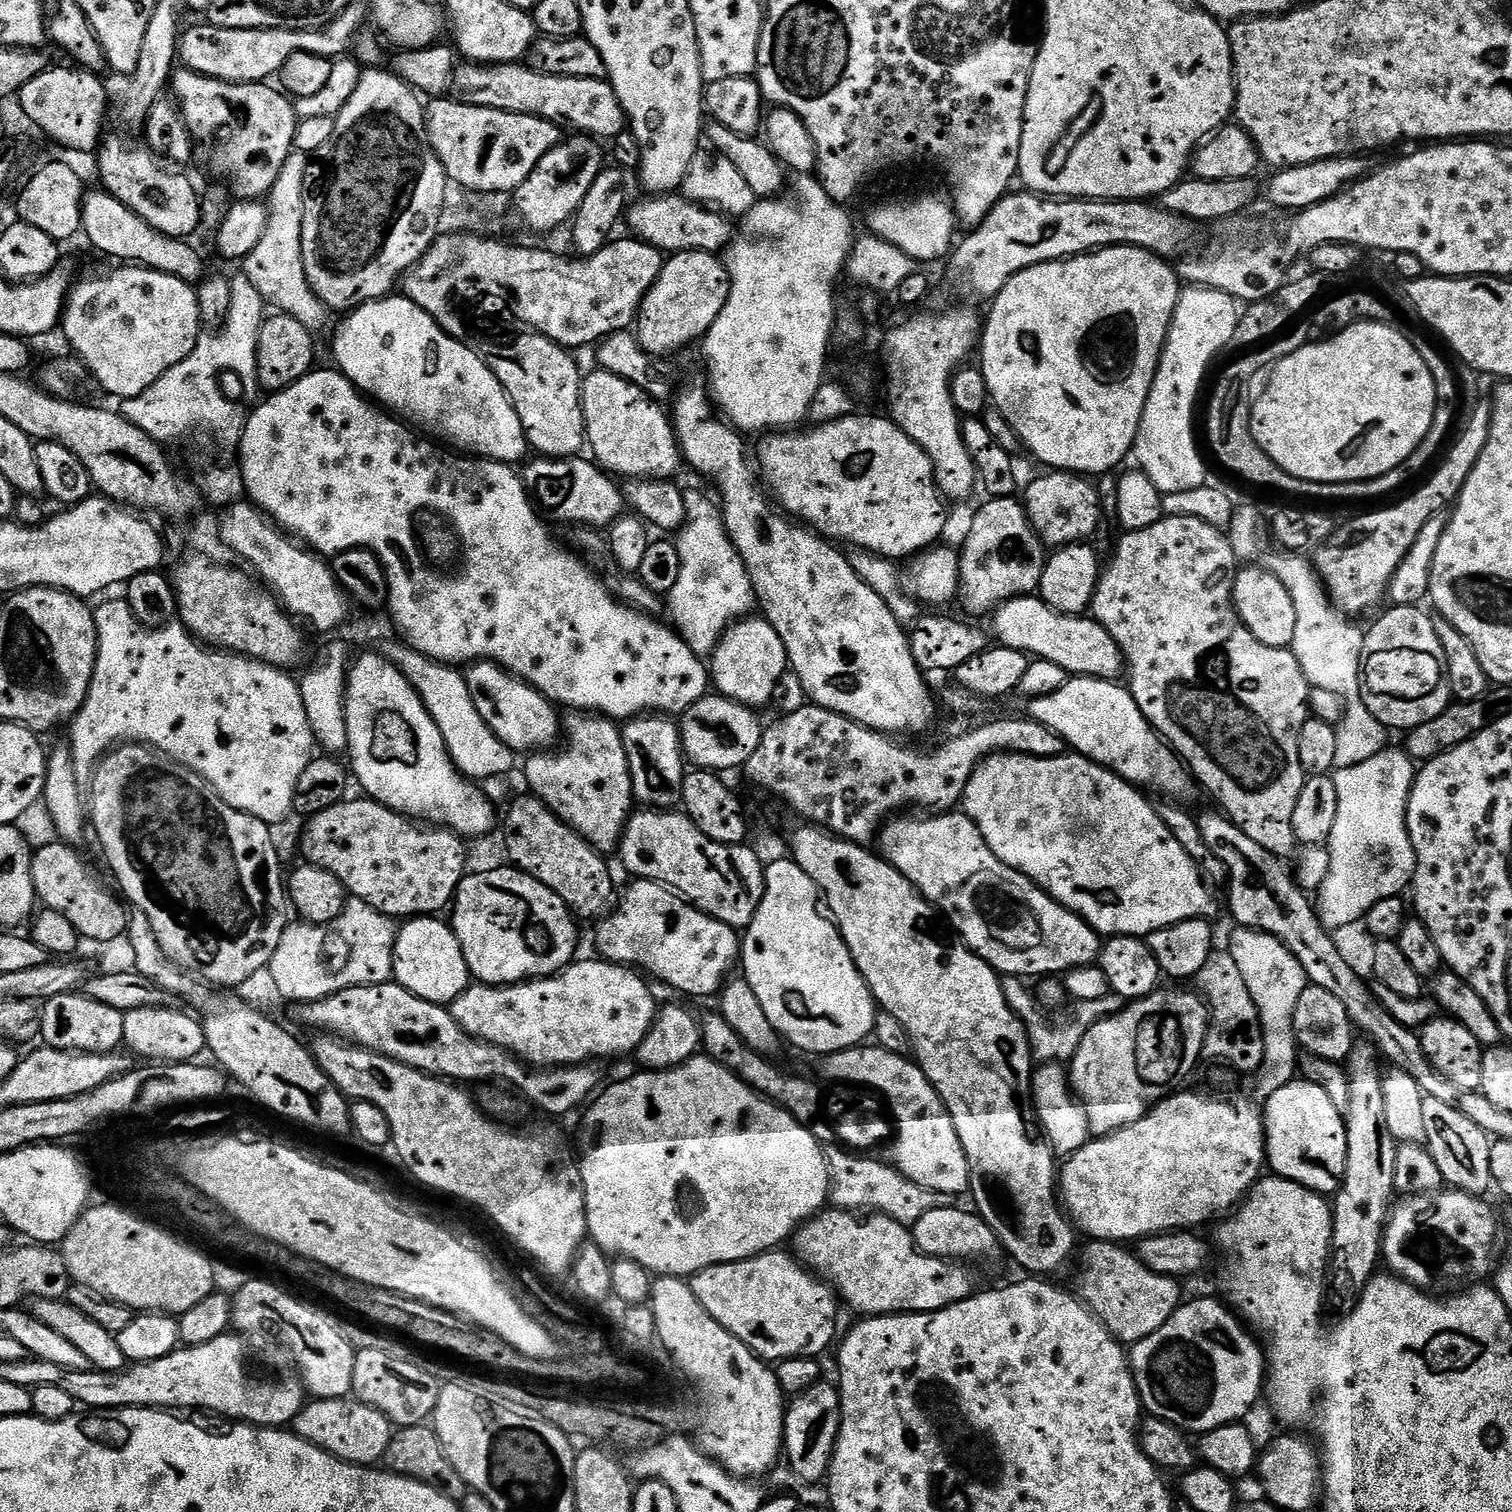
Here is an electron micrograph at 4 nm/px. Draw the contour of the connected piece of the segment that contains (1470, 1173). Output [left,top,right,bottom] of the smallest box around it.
[1422,1097,1493,1197]

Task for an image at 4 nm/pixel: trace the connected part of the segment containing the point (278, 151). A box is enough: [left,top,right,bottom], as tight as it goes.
[170,66,298,202]

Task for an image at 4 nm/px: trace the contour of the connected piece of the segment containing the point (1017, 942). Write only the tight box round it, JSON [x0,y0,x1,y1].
[878,810,1102,978]

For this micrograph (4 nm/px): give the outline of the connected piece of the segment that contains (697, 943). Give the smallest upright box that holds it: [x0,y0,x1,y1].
[596,878,742,997]

